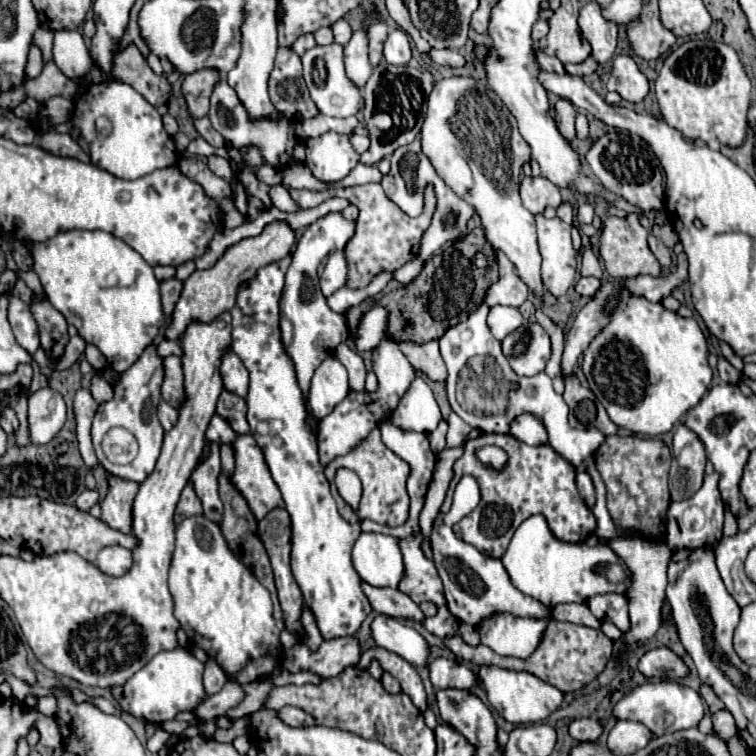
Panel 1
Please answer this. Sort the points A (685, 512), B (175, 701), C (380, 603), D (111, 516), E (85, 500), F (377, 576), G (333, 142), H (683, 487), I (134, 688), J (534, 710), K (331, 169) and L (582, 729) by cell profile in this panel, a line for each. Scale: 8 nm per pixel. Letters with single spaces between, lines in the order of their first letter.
A
B I
C
D
E
F
G K
H
J
L

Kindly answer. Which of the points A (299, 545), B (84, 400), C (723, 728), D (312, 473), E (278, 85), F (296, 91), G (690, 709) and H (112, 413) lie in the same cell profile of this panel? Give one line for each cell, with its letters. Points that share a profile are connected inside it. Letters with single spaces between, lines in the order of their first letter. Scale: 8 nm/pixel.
A D
B
C
E F
G
H

